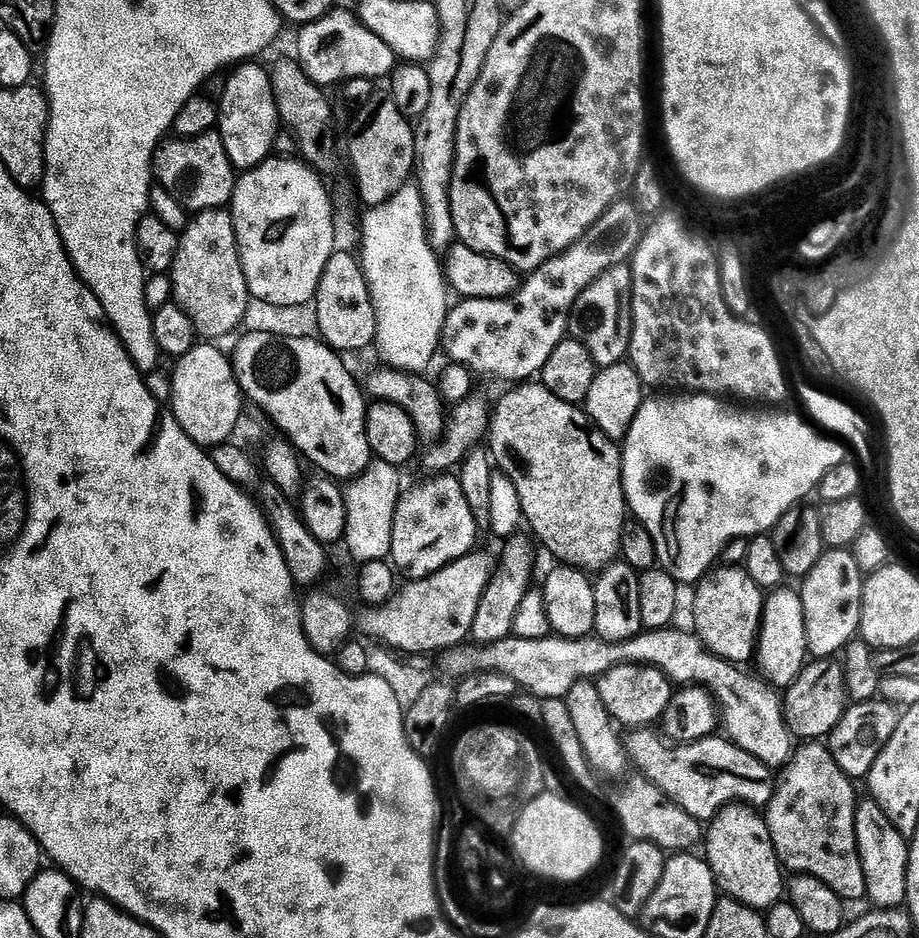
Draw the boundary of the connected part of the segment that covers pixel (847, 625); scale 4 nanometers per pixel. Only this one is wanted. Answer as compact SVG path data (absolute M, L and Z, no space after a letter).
M828 550L806 577L808 589L802 592L804 622L808 625L808 650L813 657L832 656L847 646L860 629L856 608L864 608L866 580L856 580L859 572L848 572L844 550Z

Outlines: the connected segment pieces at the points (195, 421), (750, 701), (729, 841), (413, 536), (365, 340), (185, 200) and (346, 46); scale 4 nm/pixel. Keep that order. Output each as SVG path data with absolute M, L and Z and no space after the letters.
M200 342L176 361L176 368L170 373L172 382L172 398L170 411L176 421L186 430L186 434L194 443L201 446L227 444L238 423L238 418L245 411L246 400L236 381L236 372L232 368L231 359L219 352L217 345L212 342Z
M669 626L655 630L644 630L641 631L639 636L633 636L630 640L622 640L618 644L612 644L610 646L610 656L614 656L614 658L604 660L602 678L607 677L614 669L619 669L621 666L638 664L658 669L676 686L680 686L680 684L701 684L702 687L709 688L716 695L717 702L724 707L724 724L728 727L728 732L726 731L727 739L742 750L754 754L754 758L758 758L773 770L780 770L790 765L798 744L794 739L792 729L789 727L785 701L783 699L780 701L781 693L759 675L756 675L757 677L751 676L750 673L744 672L748 670L743 667L731 664L728 660L722 659L721 656L715 656L700 641L699 636L691 631L688 632L679 632L676 626Z
M729 805L707 825L706 859L725 897L757 910L767 910L781 903L786 892L786 872L774 850L767 819L752 812L755 811L748 806Z
M438 474L428 480L430 481L416 494L401 501L401 504L396 507L396 517L394 518L390 560L397 569L408 568L409 577L412 580L424 580L436 572L441 572L447 564L452 564L477 547L478 531L474 514L463 494L459 479L452 474Z
M333 252L330 262L320 279L316 291L314 309L319 335L329 348L341 353L360 352L363 348L373 347L376 339L376 307L372 301L372 291L368 288L368 279L364 277L361 261L348 252Z
M216 130L206 131L200 136L169 139L153 156L152 171L155 183L168 192L172 182L180 184L182 194L178 202L182 202L192 214L215 208L227 209L232 203L238 179L237 169L232 167L232 159L226 154L226 146Z
M333 10L320 20L303 25L297 32L300 33L296 36L295 55L303 64L304 73L315 84L340 86L347 80L358 78L380 82L383 76L391 77L397 71L398 57L395 50L386 46L378 34L371 32L355 11Z

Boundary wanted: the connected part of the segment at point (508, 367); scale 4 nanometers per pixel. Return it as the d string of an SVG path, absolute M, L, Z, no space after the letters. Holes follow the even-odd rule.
M572 254L557 256L560 268L552 268L552 276L544 276L538 268L523 281L522 290L511 298L503 300L470 300L459 301L460 305L449 311L444 323L443 347L448 348L448 360L453 364L461 364L468 371L480 376L493 376L496 380L516 380L512 382L528 382L543 373L550 354L566 339L564 332L568 328L570 313L577 307L580 297L576 288L589 286L584 283L584 276L576 280L568 280L568 284L552 284L556 280L556 272L564 276L568 272L568 264L572 264ZM568 288L572 288L572 296L568 296Z

